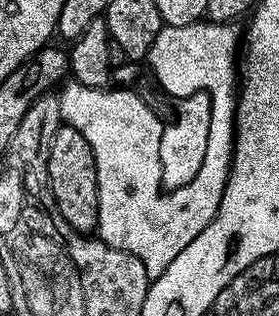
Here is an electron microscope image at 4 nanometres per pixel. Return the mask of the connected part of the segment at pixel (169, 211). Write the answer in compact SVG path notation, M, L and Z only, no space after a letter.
M196 22L189 26L165 26L157 34L157 42L153 42L153 46L149 50L145 64L151 67L151 72L155 75L155 84L164 92L165 95L160 98L160 109L168 111L176 111L181 104L187 104L191 100L195 100L197 96L207 96L207 112L205 112L205 152L203 152L203 160L199 164L199 168L195 170L195 174L187 180L187 188L183 188L177 194L169 194L161 188L159 182L165 180L163 174L163 138L165 132L169 128L169 122L158 111L155 113L149 108L138 96L137 93L131 92L130 87L116 86L110 90L106 88L86 88L74 82L67 82L62 85L61 91L58 93L59 105L61 106L61 114L63 115L63 124L73 130L81 130L81 134L85 134L85 142L89 142L89 146L93 150L93 158L95 159L95 169L97 170L97 186L99 187L99 226L97 229L98 239L103 240L109 246L113 246L117 250L125 250L129 254L133 254L137 258L141 258L141 266L145 266L145 274L148 281L156 280L161 274L165 274L165 270L169 266L169 262L173 262L173 258L177 258L181 254L181 250L185 250L189 246L189 242L193 242L197 238L197 234L201 234L201 230L205 230L205 226L209 226L209 222L217 214L219 203L221 202L221 194L225 190L225 182L227 176L231 173L231 150L235 143L235 101L237 99L237 53L241 48L241 32L239 32L234 23L230 24L212 24L210 22Z

